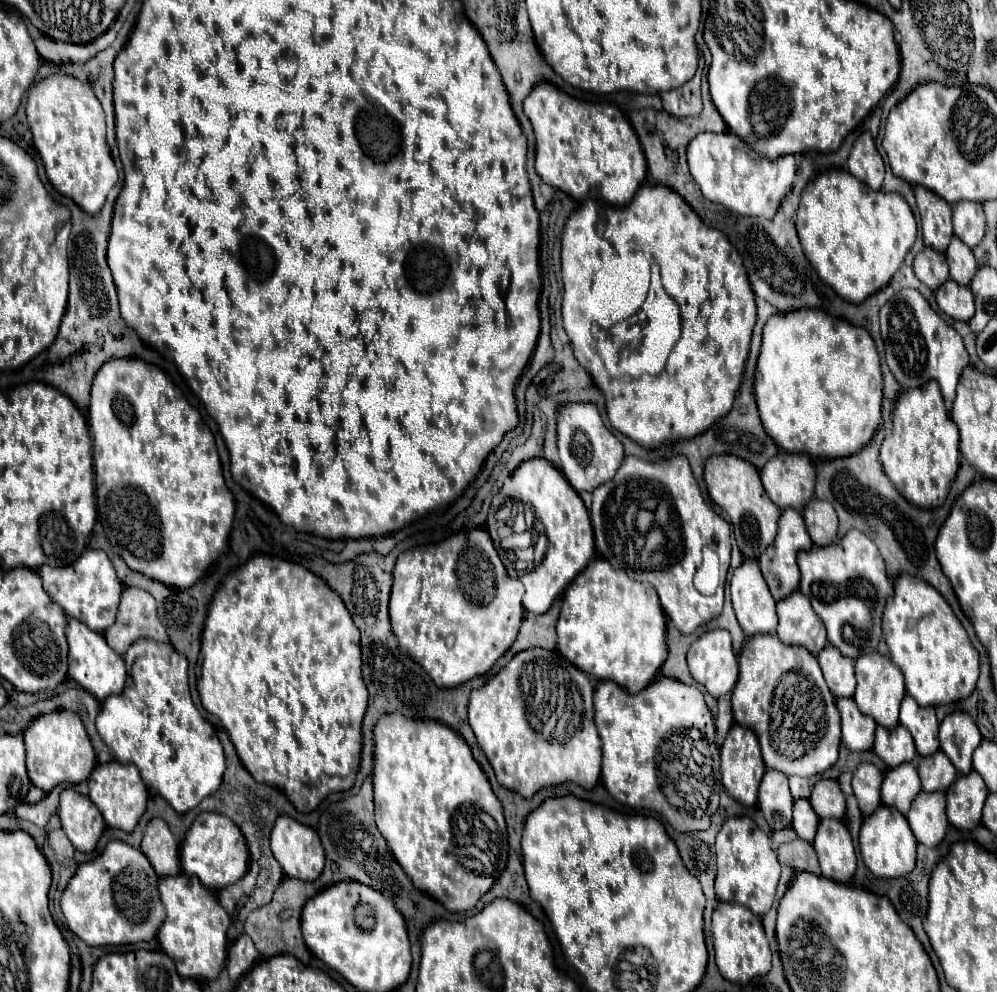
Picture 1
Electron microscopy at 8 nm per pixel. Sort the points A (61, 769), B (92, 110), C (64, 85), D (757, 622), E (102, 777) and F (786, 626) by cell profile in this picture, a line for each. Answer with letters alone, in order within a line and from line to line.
A
B C
D
E
F

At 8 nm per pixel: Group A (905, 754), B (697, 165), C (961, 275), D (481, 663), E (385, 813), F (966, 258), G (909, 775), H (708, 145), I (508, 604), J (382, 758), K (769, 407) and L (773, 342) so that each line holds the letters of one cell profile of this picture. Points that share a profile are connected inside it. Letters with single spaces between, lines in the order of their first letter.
A
B H
C F
D I
E J
G
K L

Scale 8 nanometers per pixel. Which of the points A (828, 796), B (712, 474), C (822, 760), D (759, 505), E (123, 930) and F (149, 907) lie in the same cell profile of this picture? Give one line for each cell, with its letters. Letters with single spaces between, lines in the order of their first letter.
A
B D
C
E F

